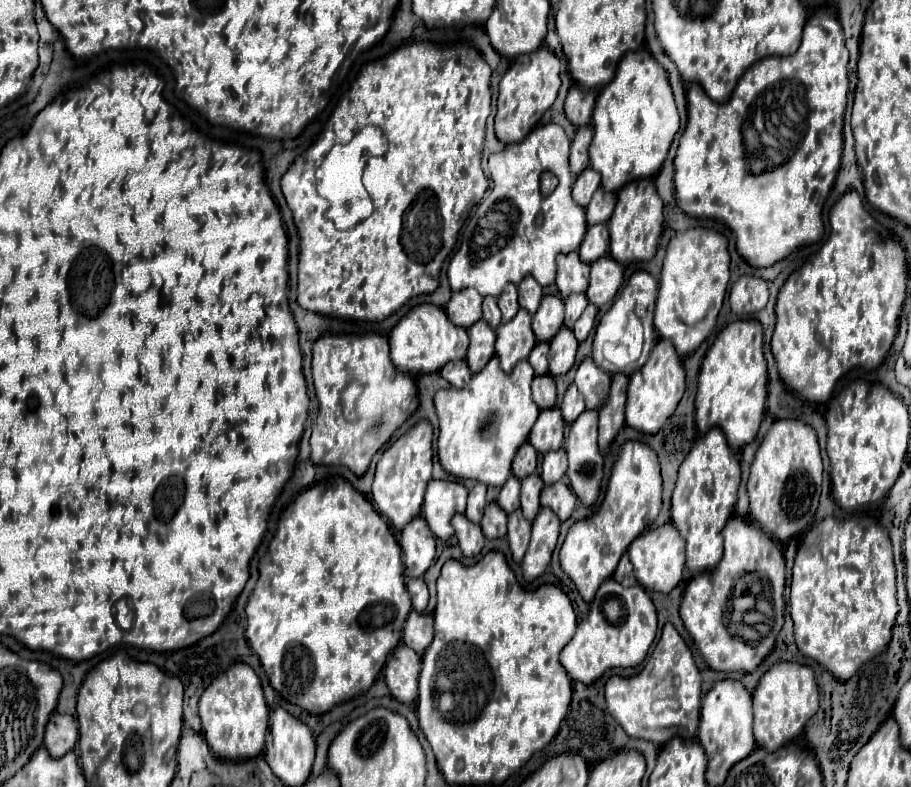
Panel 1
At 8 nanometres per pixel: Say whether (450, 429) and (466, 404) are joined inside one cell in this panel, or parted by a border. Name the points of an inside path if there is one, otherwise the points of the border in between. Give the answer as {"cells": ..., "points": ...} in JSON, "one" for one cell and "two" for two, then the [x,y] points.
{"cells":"one","points":[[456,424]]}

